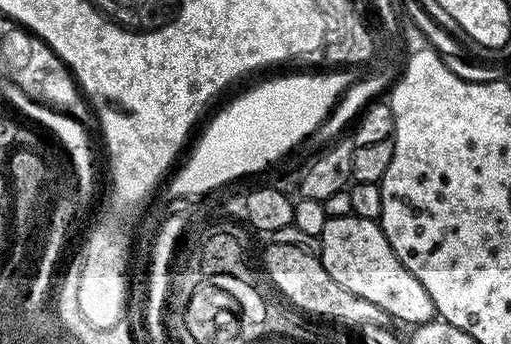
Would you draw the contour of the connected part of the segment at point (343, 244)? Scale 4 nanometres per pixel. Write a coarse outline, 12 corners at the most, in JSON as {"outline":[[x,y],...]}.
{"outline":[[327,218],[320,257],[336,284],[395,323],[435,321],[432,296],[378,222]]}

